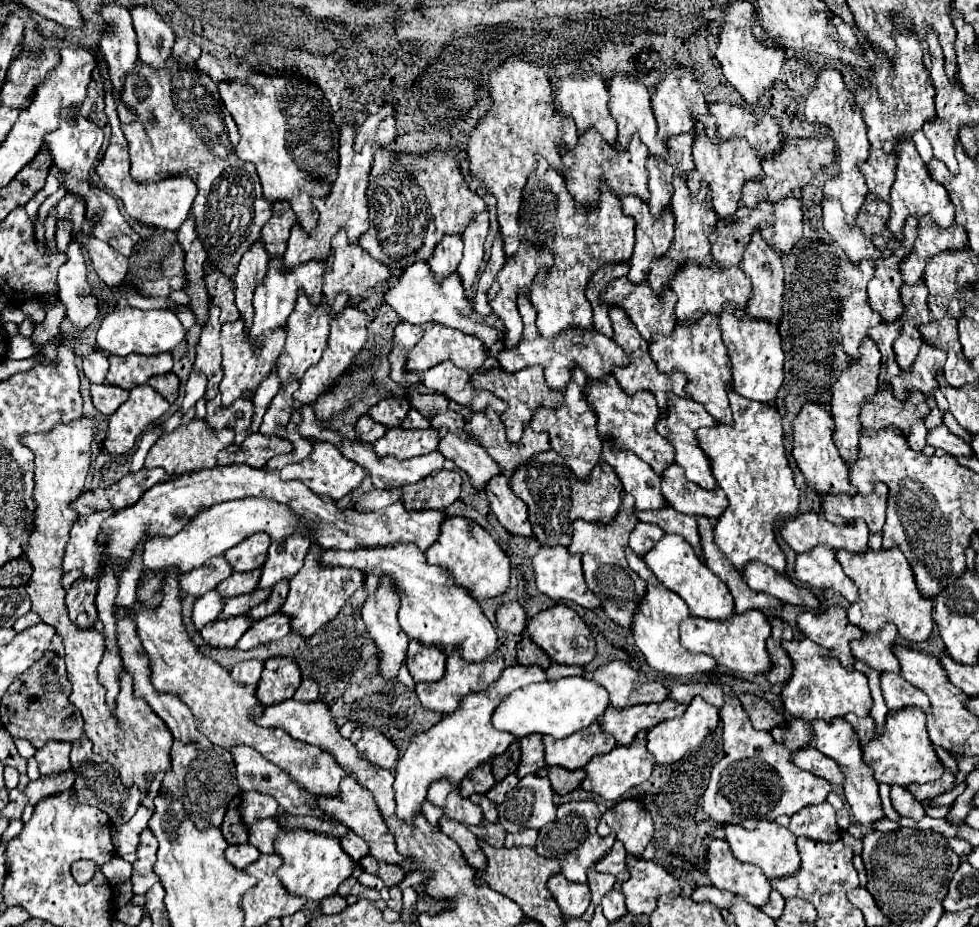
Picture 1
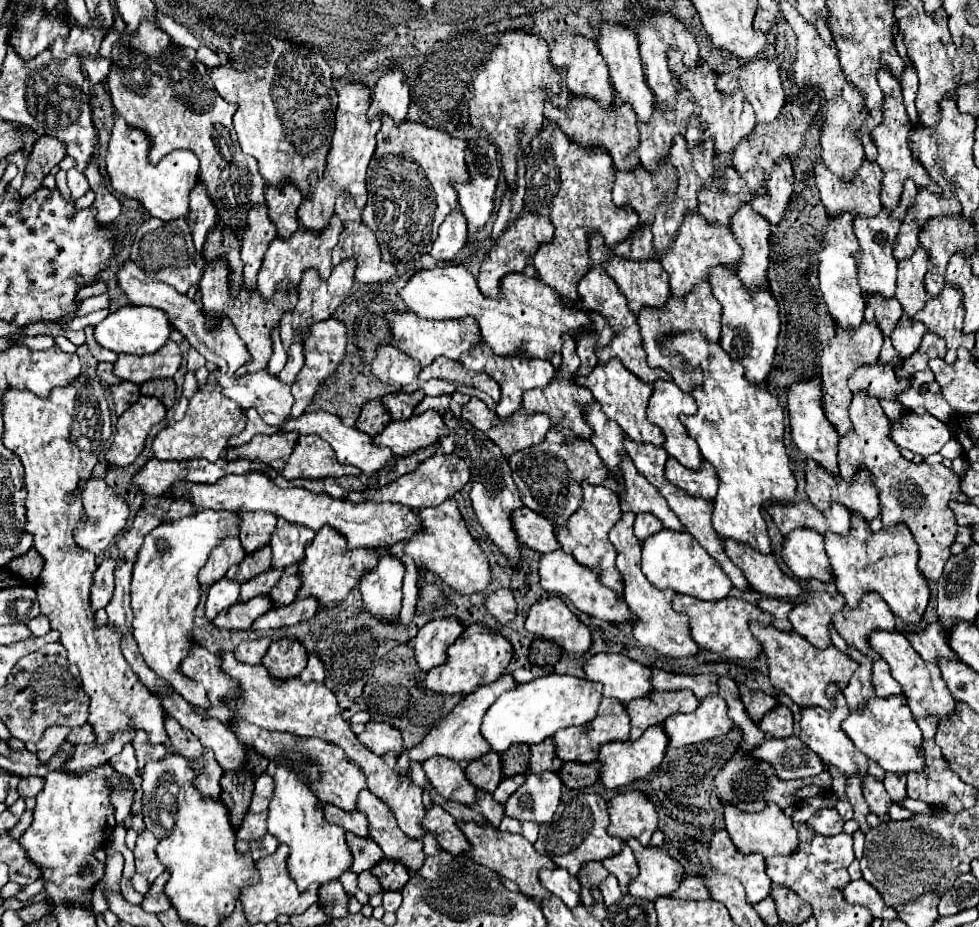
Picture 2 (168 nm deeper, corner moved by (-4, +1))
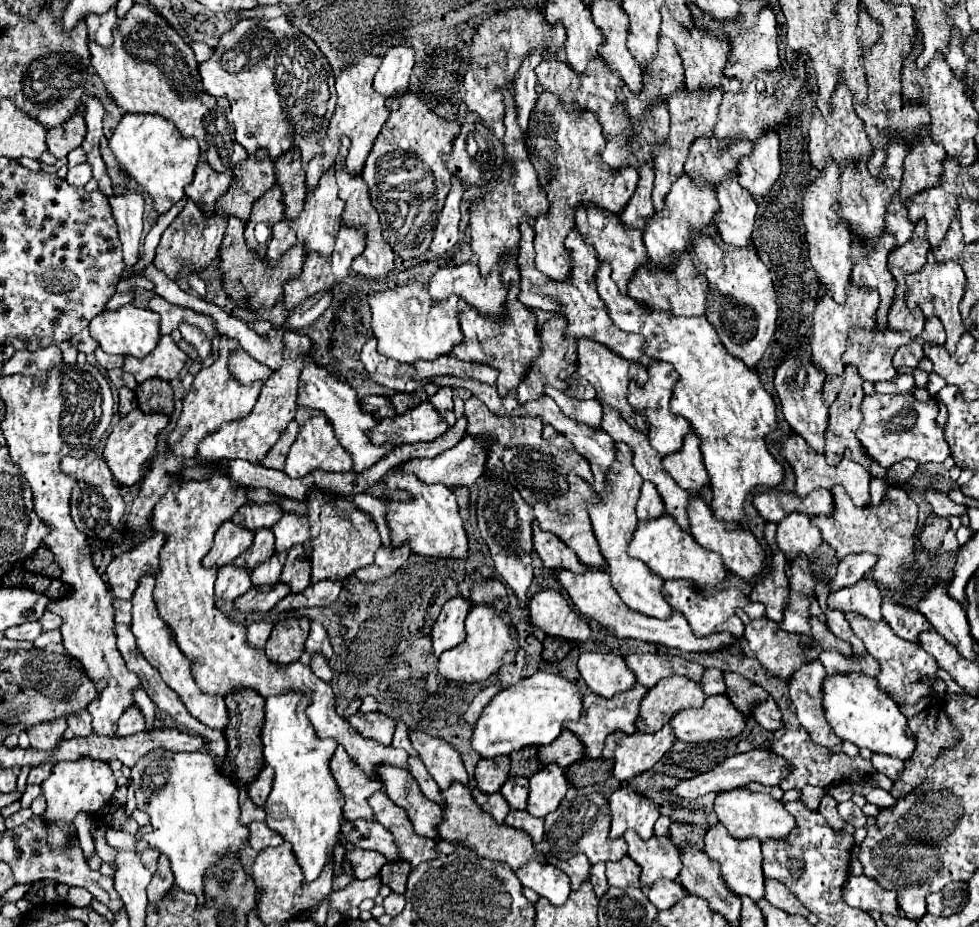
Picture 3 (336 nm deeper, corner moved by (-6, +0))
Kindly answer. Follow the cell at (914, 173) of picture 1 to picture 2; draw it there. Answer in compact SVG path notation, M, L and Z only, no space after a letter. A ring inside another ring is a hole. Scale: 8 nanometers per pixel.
M882 66L880 72L878 72L878 84L880 84L882 92L884 92L884 106L882 106L882 110L884 110L884 120L882 120L880 126L876 126L876 128L872 130L872 142L874 142L876 150L878 150L876 162L878 162L878 166L880 166L882 172L884 172L882 188L880 188L880 190L882 190L882 192L880 192L880 202L882 202L882 206L888 208L888 210L894 210L894 208L896 208L898 198L900 198L900 194L902 194L902 184L904 184L906 178L912 178L912 180L916 182L916 186L926 186L926 188L932 190L934 194L942 194L942 188L928 176L926 168L918 162L918 158L916 158L914 152L912 152L912 140L910 140L910 136L912 136L912 124L910 124L910 118L908 118L906 108L904 108L904 104L902 104L900 82L892 76L892 72L890 72L886 66Z

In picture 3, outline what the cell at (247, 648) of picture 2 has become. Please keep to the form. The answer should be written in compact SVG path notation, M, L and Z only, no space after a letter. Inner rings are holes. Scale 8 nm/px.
M262 621L262 623L254 623L248 627L248 633L246 633L246 641L256 647L256 649L264 649L266 641L270 639L270 633L272 633L272 625Z

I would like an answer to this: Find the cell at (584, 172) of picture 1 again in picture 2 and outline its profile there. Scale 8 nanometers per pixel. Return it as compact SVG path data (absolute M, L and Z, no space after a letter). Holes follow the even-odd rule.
M570 96L566 108L556 108L548 102L548 106L544 106L544 116L550 120L556 120L556 124L562 128L562 132L582 146L602 144L608 150L608 154L612 156L614 166L618 170L632 170L636 164L640 164L638 154L636 154L638 142L640 142L640 134L638 134L638 126L636 126L638 118L636 118L636 112L632 110L632 106L612 104L612 110L604 110L592 96Z

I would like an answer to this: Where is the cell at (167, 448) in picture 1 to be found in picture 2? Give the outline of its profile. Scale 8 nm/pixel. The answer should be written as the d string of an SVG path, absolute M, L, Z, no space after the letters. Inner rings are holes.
M210 372L208 382L200 386L190 398L190 406L180 422L174 422L160 430L152 442L154 456L158 460L190 460L190 458L206 458L218 460L222 450L226 450L226 442L230 436L240 434L246 426L246 410L240 410L236 402L224 398L220 390L220 372Z

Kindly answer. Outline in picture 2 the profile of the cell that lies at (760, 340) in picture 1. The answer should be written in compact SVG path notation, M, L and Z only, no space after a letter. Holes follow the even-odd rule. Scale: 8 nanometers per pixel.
M716 266L710 272L710 286L716 300L722 304L722 336L720 346L726 350L726 354L732 360L738 360L744 370L746 378L752 384L764 384L766 376L772 370L774 354L778 346L778 332L780 332L780 316L778 316L778 304L770 290L758 290L752 294L738 278L736 272L728 270L726 266Z

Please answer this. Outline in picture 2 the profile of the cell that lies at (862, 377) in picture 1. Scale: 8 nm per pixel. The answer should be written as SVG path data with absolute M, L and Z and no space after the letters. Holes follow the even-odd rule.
M862 322L856 326L856 330L842 330L836 326L836 334L832 340L828 340L826 348L820 352L820 376L822 376L822 402L826 418L834 424L840 436L844 436L850 430L850 418L848 418L848 406L852 400L852 392L848 390L848 376L856 366L872 364L878 360L882 348L882 334L880 328L876 328L874 322Z

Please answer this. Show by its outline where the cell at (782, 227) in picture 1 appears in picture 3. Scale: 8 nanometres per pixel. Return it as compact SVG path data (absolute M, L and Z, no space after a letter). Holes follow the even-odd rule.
M768 135L754 143L754 153L740 163L738 183L750 191L756 203L764 203L782 173L778 135Z

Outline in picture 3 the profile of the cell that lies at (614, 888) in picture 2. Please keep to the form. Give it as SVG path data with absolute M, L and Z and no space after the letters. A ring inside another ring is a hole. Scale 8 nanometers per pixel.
M596 863L596 865L592 865L592 885L594 885L594 893L598 895L598 897L602 897L606 891L608 891L608 881L606 881L606 873L604 873L606 869L604 869L604 863Z

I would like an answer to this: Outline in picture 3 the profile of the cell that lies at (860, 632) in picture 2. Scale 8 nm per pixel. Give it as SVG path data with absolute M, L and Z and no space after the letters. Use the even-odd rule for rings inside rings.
M866 579L854 583L852 587L838 589L828 595L828 609L842 611L842 613L858 613L872 621L882 621L882 595L874 583L866 583Z

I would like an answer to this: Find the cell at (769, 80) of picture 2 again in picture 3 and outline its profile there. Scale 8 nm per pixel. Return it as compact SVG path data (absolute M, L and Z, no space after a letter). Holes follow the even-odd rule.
M764 9L758 15L756 27L752 33L740 35L732 41L730 63L724 73L742 81L742 87L748 87L748 81L754 79L760 71L778 71L778 29L776 15L772 9Z

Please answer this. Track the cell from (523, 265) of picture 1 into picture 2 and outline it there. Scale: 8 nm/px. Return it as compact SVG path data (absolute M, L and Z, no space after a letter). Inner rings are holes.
M524 208L520 212L520 216L510 224L510 228L506 228L496 238L496 244L482 258L482 266L480 266L480 274L478 274L478 288L482 290L482 294L492 296L492 298L500 296L500 280L502 280L502 276L510 274L510 272L524 272L530 258L536 254L538 246L542 242L550 242L552 238L554 238L554 226L552 226L550 218L540 216L540 214Z

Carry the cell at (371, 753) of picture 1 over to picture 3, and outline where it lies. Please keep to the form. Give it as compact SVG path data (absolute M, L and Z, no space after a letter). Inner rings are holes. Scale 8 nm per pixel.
M356 713L350 717L350 725L368 739L374 739L382 745L392 745L392 735L394 735L394 721L382 713Z

